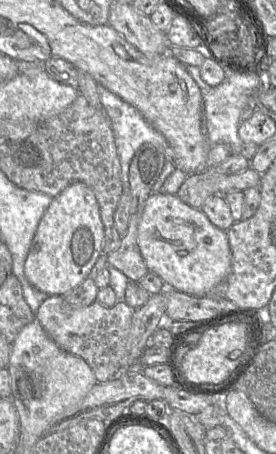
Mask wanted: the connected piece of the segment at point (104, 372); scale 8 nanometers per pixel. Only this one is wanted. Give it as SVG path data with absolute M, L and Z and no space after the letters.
M61 295L48 296L35 313L37 320L51 339L63 350L81 357L92 369L97 382L106 382L122 375L132 367L128 365L128 335L131 328L134 308L125 301L116 302L111 307L106 307L94 301L92 304L82 308L69 306Z

